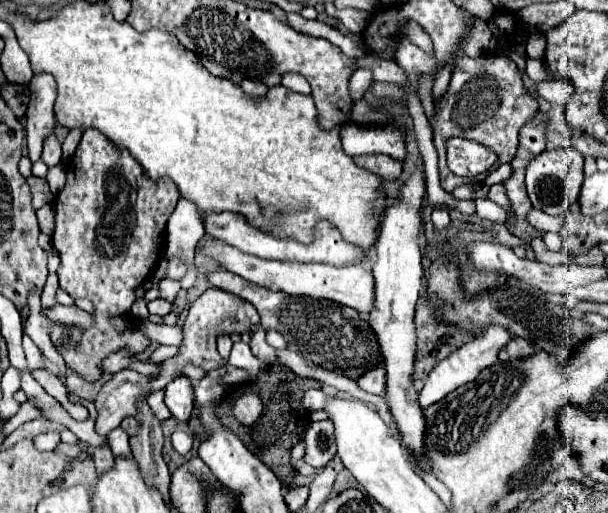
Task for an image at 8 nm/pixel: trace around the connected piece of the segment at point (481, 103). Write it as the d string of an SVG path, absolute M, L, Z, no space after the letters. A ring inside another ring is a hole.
M484 53L480 57L460 57L454 65L448 93L442 97L440 107L436 109L436 127L434 127L434 147L438 151L440 165L440 183L450 193L464 183L482 183L484 175L474 179L462 179L454 175L446 165L446 141L452 137L466 137L488 147L494 147L498 153L498 161L492 171L502 163L510 163L518 149L518 133L520 129L534 119L538 113L538 101L526 93L522 85L522 77L518 67L508 57L500 57L494 53Z

